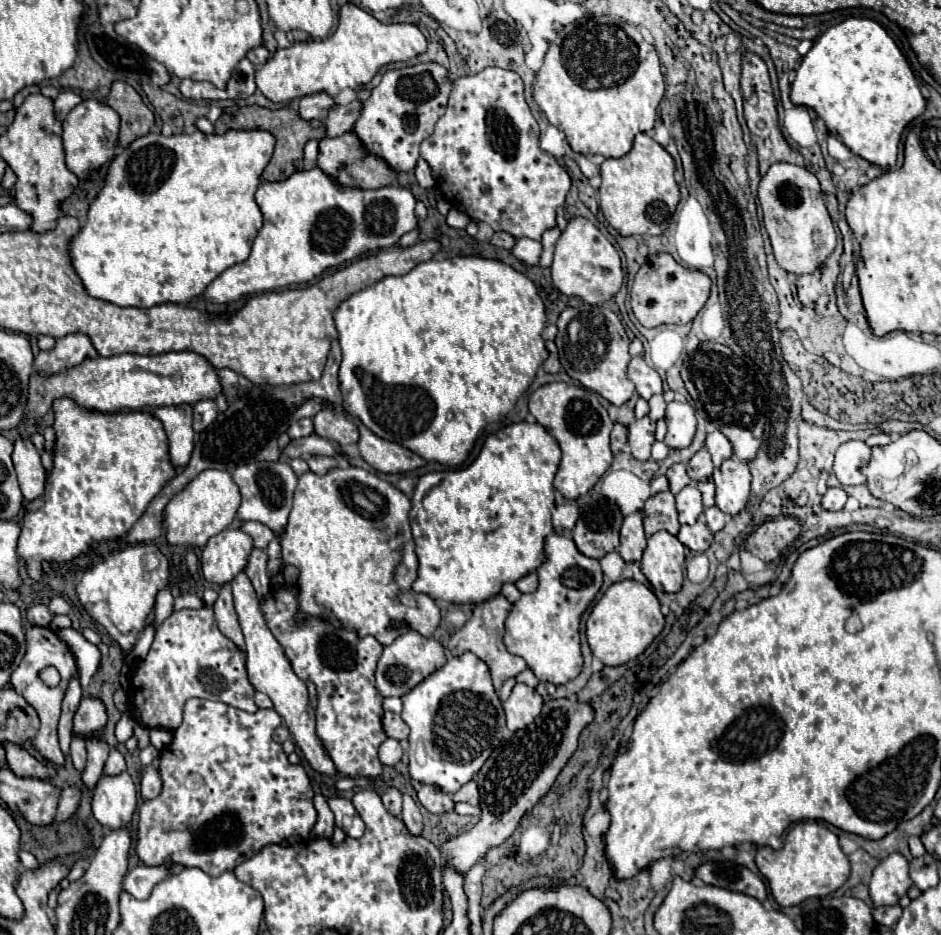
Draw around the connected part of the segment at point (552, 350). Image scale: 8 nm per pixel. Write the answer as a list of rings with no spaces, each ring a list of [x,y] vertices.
[[[547,341],[547,351],[549,351],[549,357],[547,357],[547,361],[543,363],[543,369],[545,369],[547,373],[557,373],[557,371],[561,369],[561,365],[559,365],[557,347],[555,347],[553,341]]]

